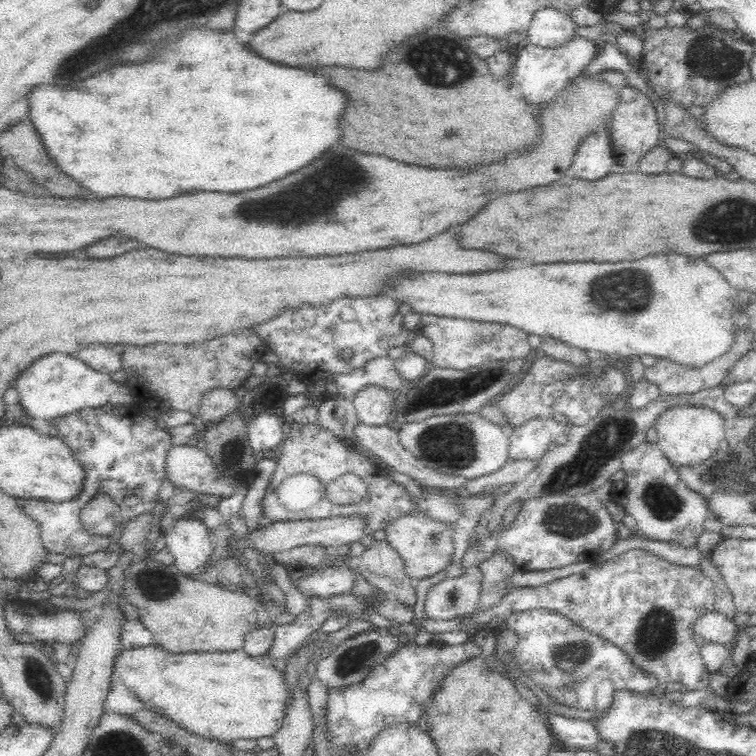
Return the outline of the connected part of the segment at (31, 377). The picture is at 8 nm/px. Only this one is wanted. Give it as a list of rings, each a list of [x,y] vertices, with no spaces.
[[[46,354],[38,358],[28,370],[24,370],[16,378],[16,390],[20,392],[22,408],[32,418],[62,418],[68,414],[76,414],[84,408],[98,408],[106,404],[126,404],[138,406],[136,398],[132,396],[130,388],[124,384],[122,378],[102,374],[80,362],[76,356],[68,354]]]

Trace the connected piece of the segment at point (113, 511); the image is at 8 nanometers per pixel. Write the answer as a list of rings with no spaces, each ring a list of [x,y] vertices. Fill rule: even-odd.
[[[96,496],[82,510],[82,524],[94,536],[110,536],[120,528],[120,508],[108,496]]]

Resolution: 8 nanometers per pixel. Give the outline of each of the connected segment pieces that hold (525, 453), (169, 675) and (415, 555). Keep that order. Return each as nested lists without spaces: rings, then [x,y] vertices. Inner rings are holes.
[[[532,418],[526,424],[508,430],[510,446],[506,462],[534,460],[538,462],[556,440],[566,434],[566,426],[556,418]]]
[[[156,644],[122,650],[112,674],[112,686],[118,684],[130,688],[140,702],[152,704],[158,714],[188,732],[206,740],[218,740],[220,744],[240,738],[272,738],[284,726],[286,710],[294,702],[282,664],[274,664],[272,660],[260,664],[244,650],[168,654]]]
[[[406,514],[402,518],[396,518],[396,522],[388,524],[384,530],[386,530],[386,540],[400,552],[410,578],[422,580],[434,576],[440,570],[446,570],[454,558],[456,552],[454,526],[448,522],[434,520],[430,514],[418,514],[418,516]]]

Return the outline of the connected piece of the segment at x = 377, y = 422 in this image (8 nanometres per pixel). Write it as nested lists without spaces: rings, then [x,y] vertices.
[[[368,386],[356,394],[352,400],[356,406],[358,422],[366,426],[388,426],[392,424],[392,394],[378,388],[378,386]]]

